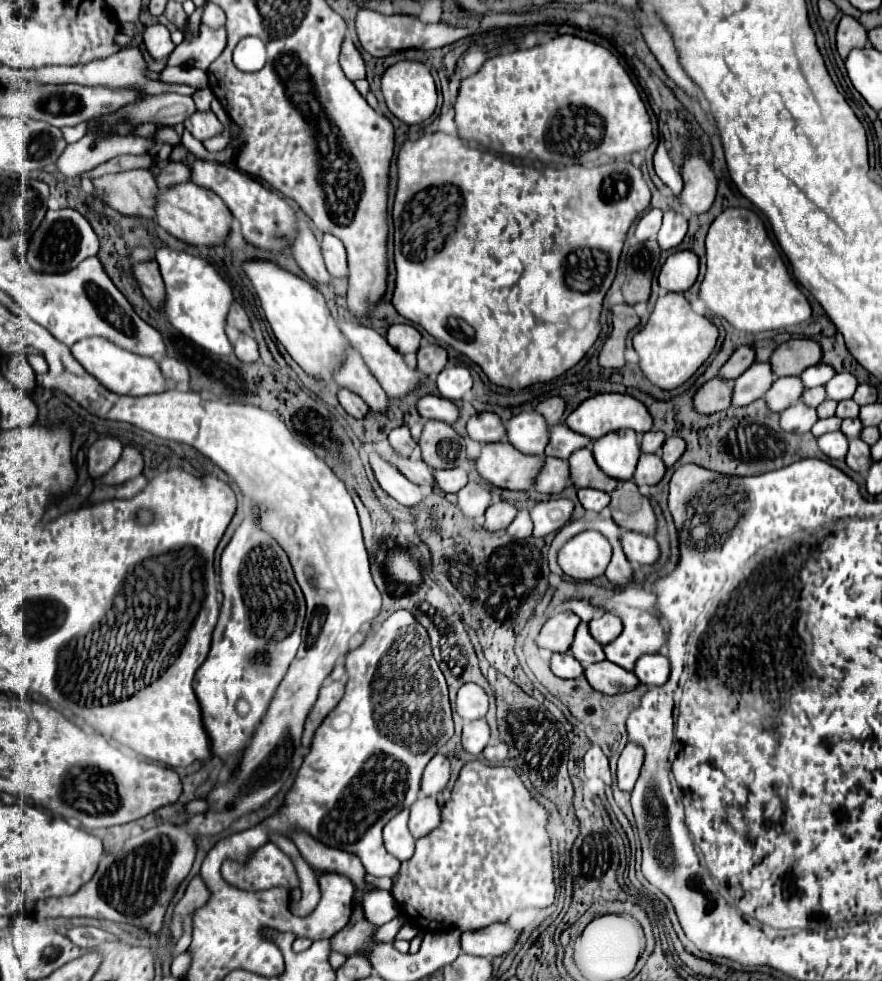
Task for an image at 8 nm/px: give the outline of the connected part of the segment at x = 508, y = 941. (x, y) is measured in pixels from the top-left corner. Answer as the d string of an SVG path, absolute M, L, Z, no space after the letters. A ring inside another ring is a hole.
M497 922L497 924L489 924L487 928L481 928L481 930L463 932L461 948L467 954L485 956L485 958L493 960L495 956L507 954L515 946L519 934L521 932L515 930L513 926L509 926L507 922Z

